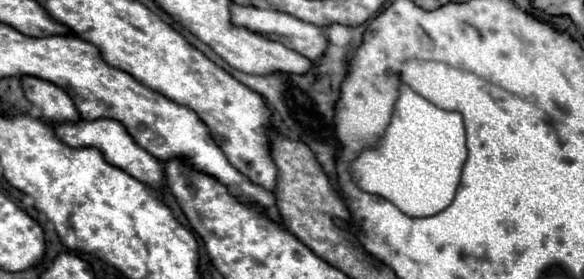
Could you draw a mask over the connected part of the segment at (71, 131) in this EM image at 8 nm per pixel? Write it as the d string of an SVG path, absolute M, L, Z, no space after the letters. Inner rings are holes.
M98 118L98 120L76 120L76 122L48 122L56 134L56 138L60 138L64 144L74 146L74 148L98 148L102 150L102 154L106 156L106 160L122 170L126 170L128 174L132 174L136 180L144 182L150 190L154 192L162 192L164 186L164 168L160 164L158 158L154 158L152 154L148 154L144 148L140 148L134 138L128 134L128 130L124 128L122 122L112 120L112 118Z

